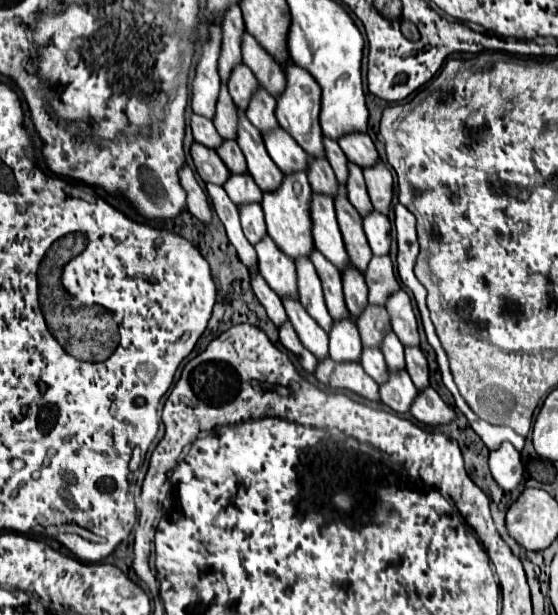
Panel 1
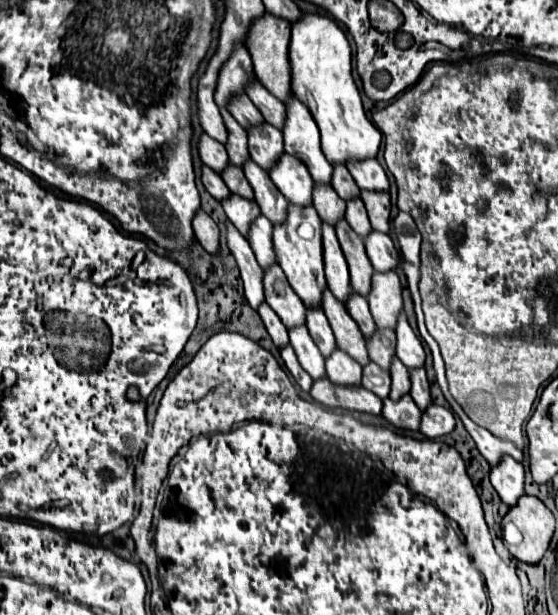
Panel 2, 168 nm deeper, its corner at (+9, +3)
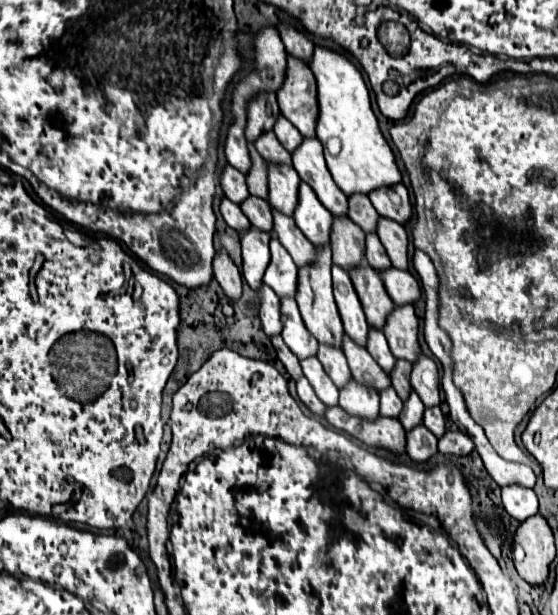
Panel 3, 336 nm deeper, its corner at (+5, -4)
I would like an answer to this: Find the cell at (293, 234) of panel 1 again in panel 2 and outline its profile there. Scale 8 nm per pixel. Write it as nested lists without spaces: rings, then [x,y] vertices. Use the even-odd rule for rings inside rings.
[[[290,207],[284,227],[274,227],[274,249],[278,263],[288,277],[294,293],[302,299],[308,309],[322,309],[322,295],[326,291],[324,279],[324,257],[322,257],[322,221],[314,207]]]

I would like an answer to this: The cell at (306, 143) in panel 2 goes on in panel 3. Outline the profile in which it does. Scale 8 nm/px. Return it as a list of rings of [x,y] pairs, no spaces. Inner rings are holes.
[[[316,136],[304,138],[302,144],[292,152],[292,164],[300,178],[312,186],[318,200],[336,216],[346,214],[348,198],[338,190],[338,184],[330,178],[326,162],[322,158],[322,144]]]

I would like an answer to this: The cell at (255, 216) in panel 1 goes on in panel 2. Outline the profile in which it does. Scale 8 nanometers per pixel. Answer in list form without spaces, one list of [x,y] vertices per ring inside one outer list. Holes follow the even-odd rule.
[[[264,215],[254,221],[248,241],[250,241],[250,247],[254,247],[256,259],[262,269],[268,269],[278,263],[274,243],[272,243],[272,223]]]

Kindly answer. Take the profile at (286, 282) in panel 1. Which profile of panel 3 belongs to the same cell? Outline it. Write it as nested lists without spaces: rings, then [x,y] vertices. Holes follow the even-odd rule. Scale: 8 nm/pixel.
[[[280,298],[282,306],[282,338],[286,346],[302,360],[314,356],[318,350],[318,342],[314,336],[302,326],[302,318],[298,314],[298,304],[294,298]]]

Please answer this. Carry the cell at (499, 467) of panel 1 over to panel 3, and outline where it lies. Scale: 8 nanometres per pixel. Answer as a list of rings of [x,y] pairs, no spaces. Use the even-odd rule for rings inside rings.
[[[504,486],[502,488],[502,502],[506,512],[516,518],[518,522],[524,522],[526,518],[534,516],[538,512],[538,498],[532,488],[526,486]]]

